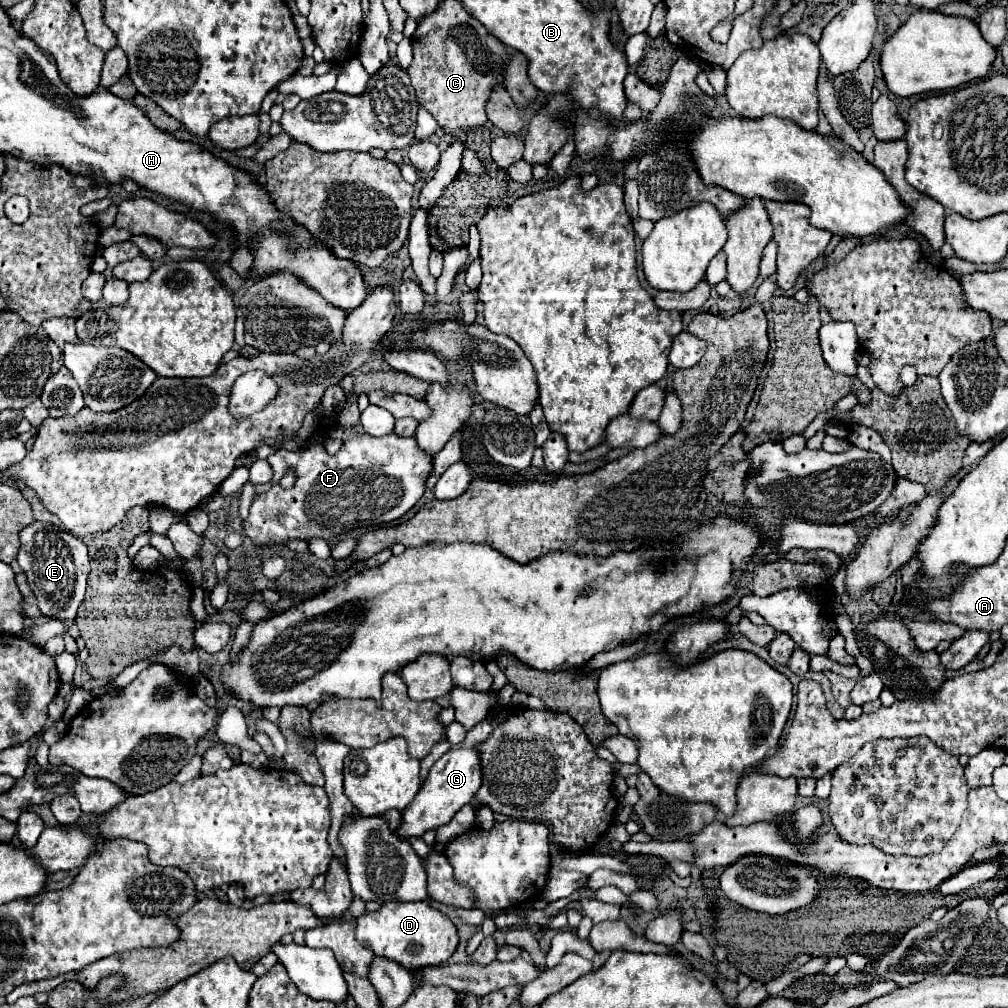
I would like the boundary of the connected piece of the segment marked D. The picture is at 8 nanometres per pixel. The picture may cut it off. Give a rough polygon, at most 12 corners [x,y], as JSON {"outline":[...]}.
{"outline":[[428,903],[356,919],[356,939],[412,971],[444,965],[452,919]]}

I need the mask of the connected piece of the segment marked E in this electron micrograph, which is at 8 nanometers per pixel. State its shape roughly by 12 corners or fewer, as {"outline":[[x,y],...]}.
{"outline":[[40,521],[16,561],[40,611],[72,625],[90,573],[88,547]]}

